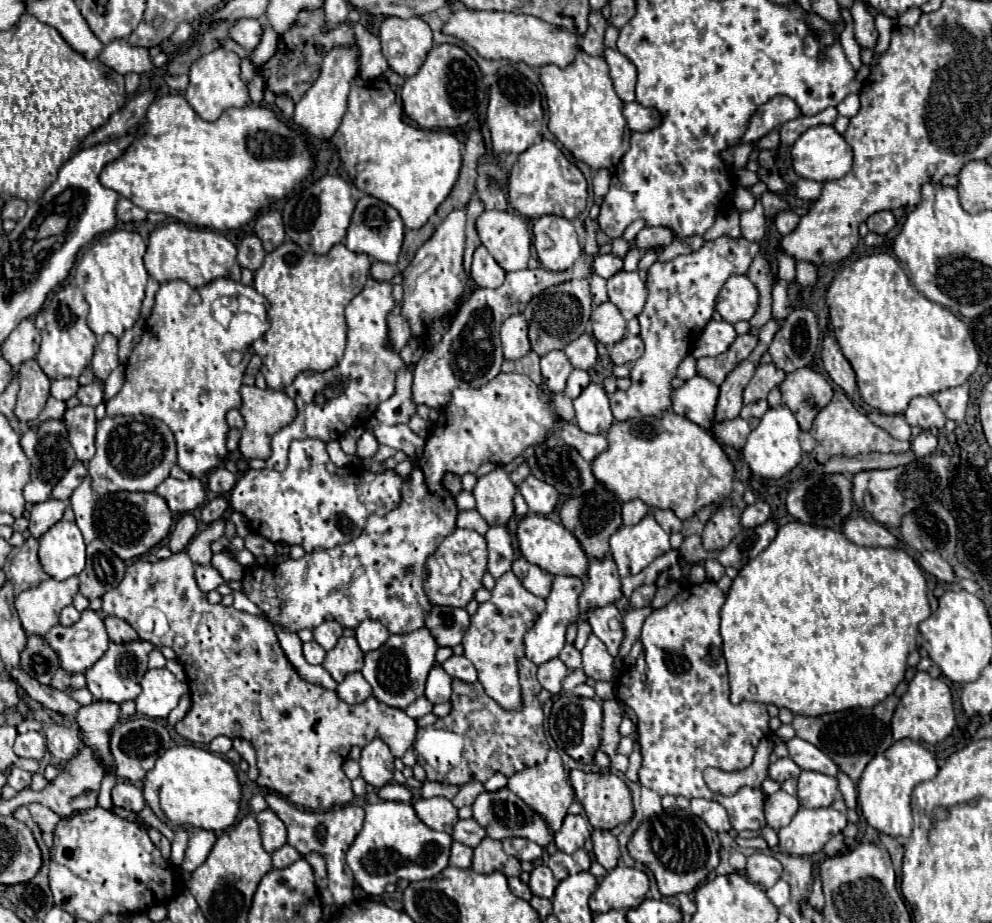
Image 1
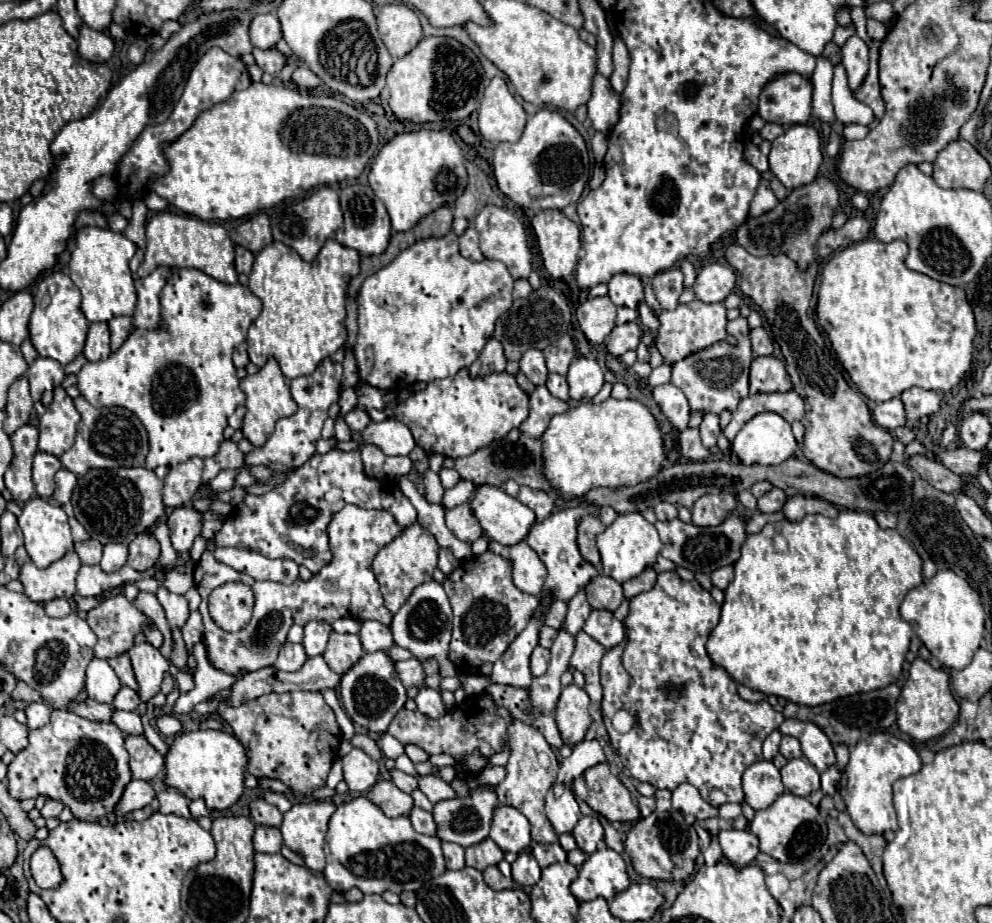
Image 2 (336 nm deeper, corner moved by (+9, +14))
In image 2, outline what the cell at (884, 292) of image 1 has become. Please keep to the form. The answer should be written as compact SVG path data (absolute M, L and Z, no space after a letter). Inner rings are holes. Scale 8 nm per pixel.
M871 238L835 254L821 272L817 302L819 326L827 332L827 338L853 384L861 394L875 402L891 400L913 386L947 392L957 386L971 368L975 318L963 288L955 288L909 270L905 266L905 258L907 244L901 240L885 244Z

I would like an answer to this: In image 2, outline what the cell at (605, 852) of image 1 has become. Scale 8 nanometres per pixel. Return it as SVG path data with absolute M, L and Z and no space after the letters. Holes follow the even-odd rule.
M583 816L573 830L573 838L585 854L593 854L597 850L597 844L603 840L603 826L597 816Z

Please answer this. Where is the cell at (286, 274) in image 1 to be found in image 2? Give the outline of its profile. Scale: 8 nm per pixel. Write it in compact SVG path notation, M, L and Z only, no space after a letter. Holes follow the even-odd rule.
M329 238L325 242L325 246L321 248L321 252L313 262L301 260L301 256L293 248L285 246L283 242L273 242L267 248L263 248L255 256L255 264L249 274L249 288L263 302L261 316L253 320L247 332L251 362L261 368L267 358L275 358L287 378L311 374L325 356L339 350L347 340L345 292L347 292L349 280L355 274L359 274L359 252L339 244L335 238Z

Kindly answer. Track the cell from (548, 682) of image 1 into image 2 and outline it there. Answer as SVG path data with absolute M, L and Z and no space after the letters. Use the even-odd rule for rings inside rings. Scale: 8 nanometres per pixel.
M537 646L537 648L533 650L533 654L531 654L531 674L533 674L533 676L545 674L545 670L547 670L547 666L549 666L549 658L551 658L549 650Z

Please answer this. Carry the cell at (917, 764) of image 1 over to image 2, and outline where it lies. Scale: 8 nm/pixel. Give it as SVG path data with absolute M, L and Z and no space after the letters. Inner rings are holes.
M875 732L867 740L861 740L853 750L851 750L851 760L845 766L845 772L841 774L841 796L847 804L847 812L851 814L855 826L863 834L883 834L885 830L897 830L897 814L893 808L893 792L891 786L899 778L911 776L919 772L923 766L919 754L915 748L901 740L895 738L887 732Z

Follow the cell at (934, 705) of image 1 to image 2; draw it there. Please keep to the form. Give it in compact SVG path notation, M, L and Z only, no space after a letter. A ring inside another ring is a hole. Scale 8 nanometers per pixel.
M917 658L911 662L909 678L901 690L897 700L897 726L901 732L909 734L913 740L925 742L929 738L941 736L945 730L951 728L959 714L959 704L955 702L949 690L949 676L941 668L933 668L929 662Z

